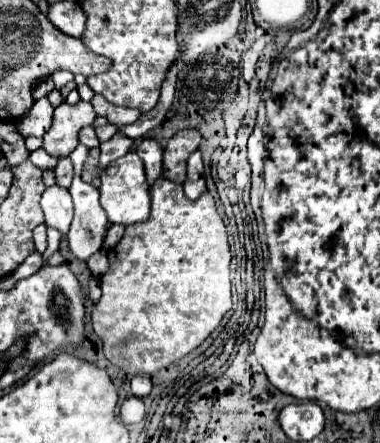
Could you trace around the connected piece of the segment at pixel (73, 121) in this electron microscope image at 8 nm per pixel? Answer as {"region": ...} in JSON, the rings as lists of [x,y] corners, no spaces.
{"region":[[[87,101],[55,107],[51,129],[43,137],[43,149],[51,157],[67,157],[79,144],[79,129],[83,125],[91,125],[95,117],[95,109]]]}

